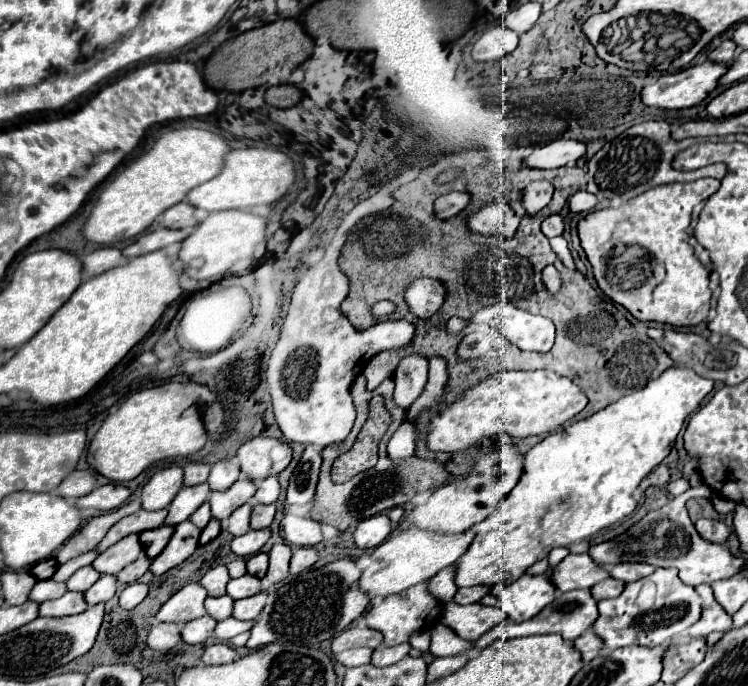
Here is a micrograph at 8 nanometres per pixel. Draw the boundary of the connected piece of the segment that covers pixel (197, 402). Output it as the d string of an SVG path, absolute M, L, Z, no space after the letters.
M166 383L130 395L110 413L90 441L86 461L112 483L132 481L156 461L196 453L216 427L222 427L222 409L208 387L196 383Z

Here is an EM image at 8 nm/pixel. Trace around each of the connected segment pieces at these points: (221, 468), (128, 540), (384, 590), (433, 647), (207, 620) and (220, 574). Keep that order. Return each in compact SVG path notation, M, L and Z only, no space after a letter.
M222 459L218 463L212 465L210 477L208 477L208 485L210 491L224 491L228 489L240 475L240 467L234 459Z
M126 535L124 539L120 539L112 547L108 547L104 553L100 553L96 557L96 561L92 563L92 567L96 571L100 571L100 573L116 575L126 565L130 565L132 561L136 561L140 553L142 553L142 545L140 545L138 535Z
M408 527L400 535L386 539L382 545L374 549L372 563L364 569L358 581L360 589L366 591L368 595L386 597L392 593L400 593L420 581L432 579L440 569L456 563L460 555L468 549L472 539L474 539L472 531L462 531L456 535L440 535L438 531L420 531L416 527Z
M436 623L432 629L432 643L430 643L430 653L434 657L452 657L452 655L462 655L468 653L474 645L468 643L466 639L460 639L452 629L448 629L442 623Z
M204 615L204 617L196 619L196 621L188 621L182 627L182 639L186 643L190 643L190 645L204 643L214 633L214 627L216 627L216 621L210 615Z
M216 565L206 571L206 575L200 579L200 585L208 591L210 597L220 597L226 593L226 583L228 583L228 571L224 565Z

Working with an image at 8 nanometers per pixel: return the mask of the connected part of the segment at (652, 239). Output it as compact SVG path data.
M700 179L694 183L668 183L654 187L636 199L630 199L616 209L600 209L584 215L578 221L580 245L594 269L594 279L598 287L612 301L620 303L628 313L638 321L656 321L668 323L672 327L694 327L706 319L710 309L710 289L708 289L708 271L694 257L690 247L690 235L686 233L690 225L690 215L694 205L706 201L720 187L716 179Z

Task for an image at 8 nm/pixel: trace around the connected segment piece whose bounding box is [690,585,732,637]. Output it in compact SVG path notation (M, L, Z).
M698 585L696 591L702 597L702 617L690 627L690 635L708 637L712 631L726 633L732 627L732 615L728 615L724 607L716 603L710 585Z

